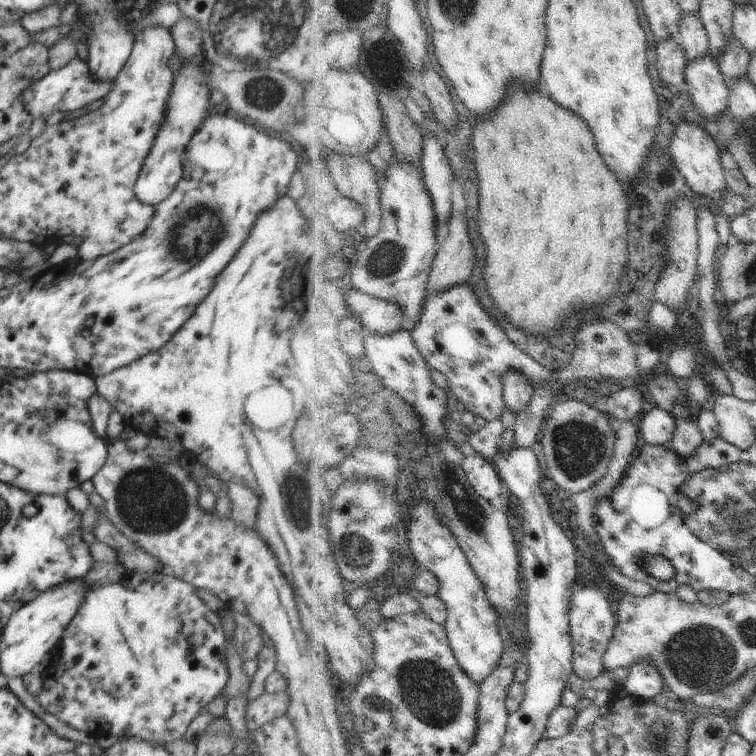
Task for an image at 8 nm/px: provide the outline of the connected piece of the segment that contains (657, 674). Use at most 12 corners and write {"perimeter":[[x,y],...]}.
{"perimeter":[[650,661],[633,666],[625,688],[650,700],[664,690],[661,670]]}

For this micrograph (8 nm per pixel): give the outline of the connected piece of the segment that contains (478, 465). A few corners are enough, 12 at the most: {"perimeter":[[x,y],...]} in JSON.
{"perimeter":[[482,453],[463,463],[474,488],[489,501],[504,494],[498,466]]}

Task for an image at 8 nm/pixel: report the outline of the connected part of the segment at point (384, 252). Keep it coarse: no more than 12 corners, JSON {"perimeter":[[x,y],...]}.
{"perimeter":[[423,163],[381,186],[383,229],[360,248],[353,284],[400,303],[416,326],[439,253]]}

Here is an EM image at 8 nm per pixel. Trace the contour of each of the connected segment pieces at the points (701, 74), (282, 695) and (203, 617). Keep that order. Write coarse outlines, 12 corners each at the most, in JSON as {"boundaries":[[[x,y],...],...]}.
{"boundaries":[[[708,52],[689,61],[688,90],[710,120],[731,95],[720,61]],[[266,692],[248,701],[246,727],[256,732],[266,722],[282,717],[289,696]],[[187,578],[95,586],[36,701],[162,743],[229,680]]]}

